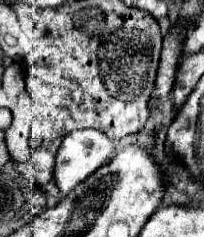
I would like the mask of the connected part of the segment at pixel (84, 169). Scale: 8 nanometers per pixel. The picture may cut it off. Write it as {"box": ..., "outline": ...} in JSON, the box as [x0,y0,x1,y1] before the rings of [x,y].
{"box":[53,128,115,194],"outline":[[[85,128],[67,134],[57,152],[53,180],[61,194],[69,194],[79,182],[101,168],[115,152],[115,144],[99,130]]]}

